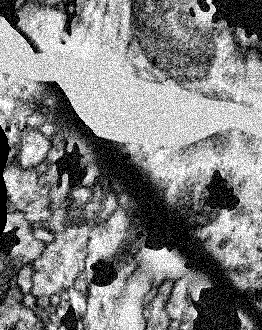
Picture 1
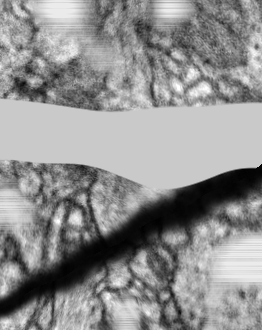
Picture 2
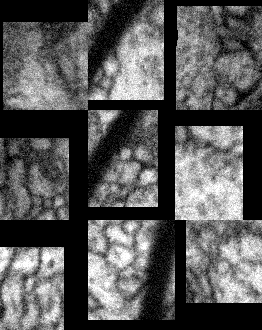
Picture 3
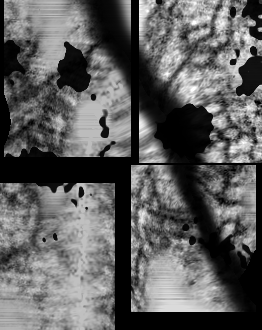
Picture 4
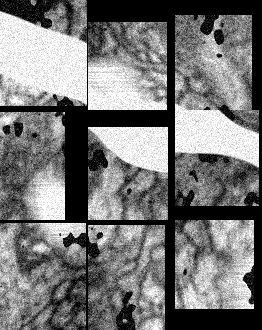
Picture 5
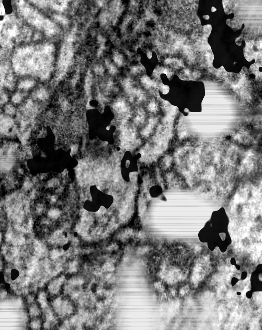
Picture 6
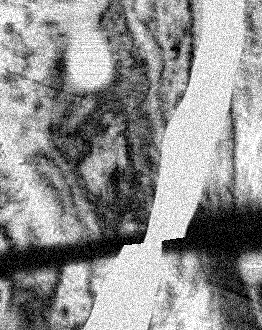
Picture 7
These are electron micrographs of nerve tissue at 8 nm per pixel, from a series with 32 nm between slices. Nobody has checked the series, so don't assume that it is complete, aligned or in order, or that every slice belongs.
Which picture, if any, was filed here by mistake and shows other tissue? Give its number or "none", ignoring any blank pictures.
7

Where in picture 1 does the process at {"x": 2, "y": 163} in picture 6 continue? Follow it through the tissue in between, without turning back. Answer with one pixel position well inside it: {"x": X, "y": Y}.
{"x": 34, "y": 150}

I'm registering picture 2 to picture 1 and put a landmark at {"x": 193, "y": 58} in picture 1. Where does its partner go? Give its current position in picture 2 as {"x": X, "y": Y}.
{"x": 230, "y": 43}

